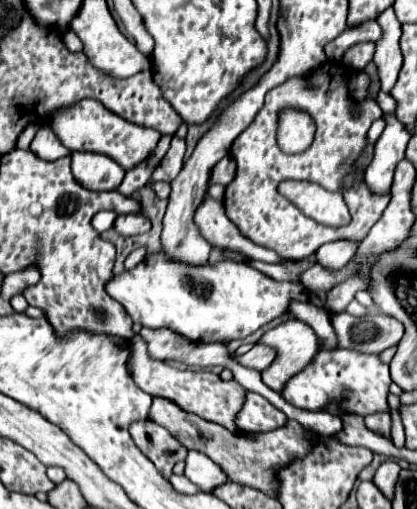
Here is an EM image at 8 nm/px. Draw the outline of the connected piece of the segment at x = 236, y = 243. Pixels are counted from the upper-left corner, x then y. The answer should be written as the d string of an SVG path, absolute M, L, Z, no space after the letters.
M205 198L201 208L197 210L195 220L197 220L197 226L201 228L201 234L205 236L205 240L209 240L217 248L237 250L247 258L267 263L283 261L275 251L253 244L251 240L245 240L241 236L241 232L237 232L237 226L225 216L223 204L213 198Z

